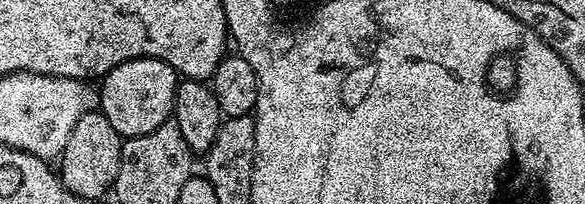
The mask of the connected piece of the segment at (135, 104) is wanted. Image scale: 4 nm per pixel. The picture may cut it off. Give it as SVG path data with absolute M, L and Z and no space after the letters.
M150 56L125 60L100 81L99 111L123 138L151 134L155 126L163 126L172 117L178 83L179 74L167 62Z

